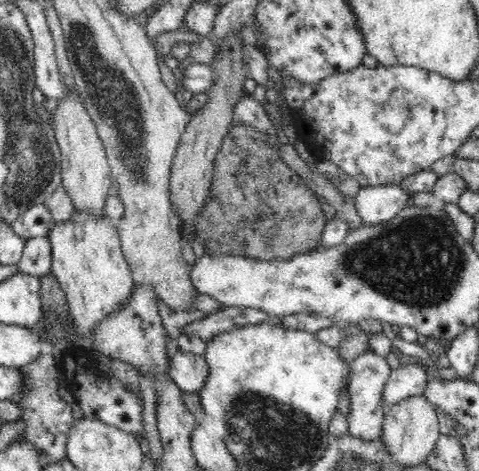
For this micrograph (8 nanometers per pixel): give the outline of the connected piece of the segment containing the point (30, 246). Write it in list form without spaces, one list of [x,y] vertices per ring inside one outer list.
[[[49,237],[26,239],[21,260],[16,265],[19,273],[38,277],[52,272],[52,246]]]

